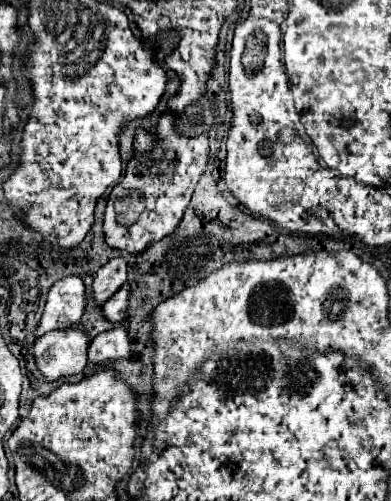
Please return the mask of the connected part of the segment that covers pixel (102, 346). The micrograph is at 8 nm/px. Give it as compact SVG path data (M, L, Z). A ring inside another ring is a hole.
M116 326L112 330L100 332L92 342L88 350L88 362L102 364L106 360L118 360L130 356L130 338L126 328Z

